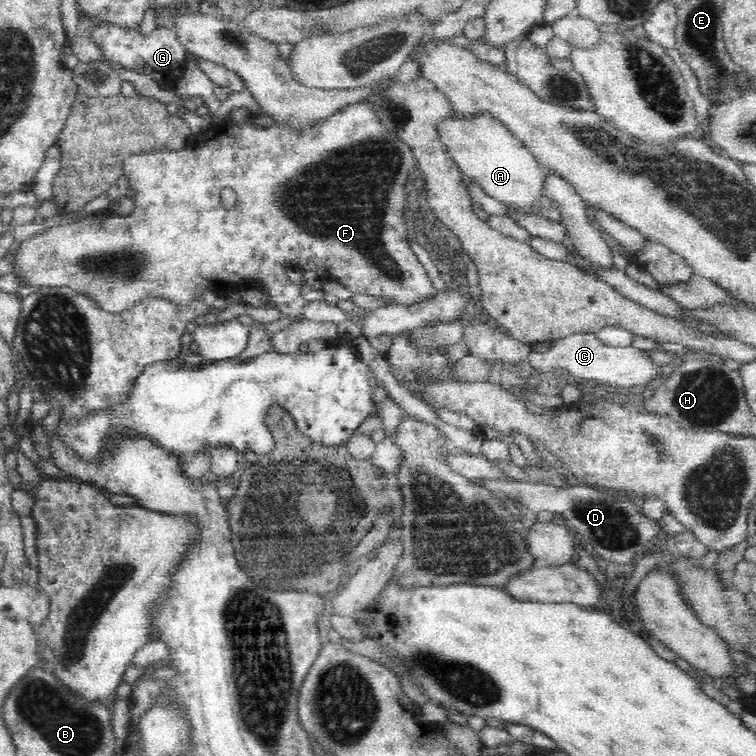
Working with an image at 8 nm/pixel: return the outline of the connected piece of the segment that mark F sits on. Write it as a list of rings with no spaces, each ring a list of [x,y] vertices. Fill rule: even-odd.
[[[362,102],[354,104],[334,116],[326,118],[324,122],[316,124],[316,128],[308,130],[306,134],[294,134],[278,126],[269,116],[250,116],[245,121],[234,126],[234,122],[220,120],[218,127],[218,146],[212,146],[210,142],[204,142],[196,148],[184,150],[165,149],[158,147],[151,151],[139,152],[124,159],[123,175],[129,180],[130,187],[136,192],[134,197],[135,209],[129,216],[116,216],[106,212],[98,212],[84,221],[72,221],[65,225],[48,227],[42,234],[26,239],[16,257],[16,273],[24,277],[26,286],[31,284],[43,288],[71,288],[76,294],[83,294],[93,300],[95,305],[110,314],[122,314],[130,308],[134,308],[147,296],[164,298],[176,304],[188,304],[192,299],[202,299],[204,291],[212,291],[218,295],[225,295],[232,287],[248,280],[260,280],[264,282],[265,288],[272,301],[276,302],[281,316],[284,318],[302,318],[302,312],[306,300],[301,293],[301,285],[297,285],[286,277],[284,270],[292,268],[297,271],[306,269],[316,271],[320,277],[327,280],[340,281],[352,294],[367,294],[386,300],[386,306],[414,306],[420,302],[428,302],[436,296],[436,288],[426,268],[416,259],[416,256],[408,246],[404,238],[406,235],[406,213],[403,211],[405,196],[404,183],[408,174],[413,170],[415,156],[412,148],[408,146],[398,135],[382,123],[378,111],[374,109],[374,103]],[[228,186],[237,194],[237,203],[233,210],[226,211],[220,205],[220,190]]]

